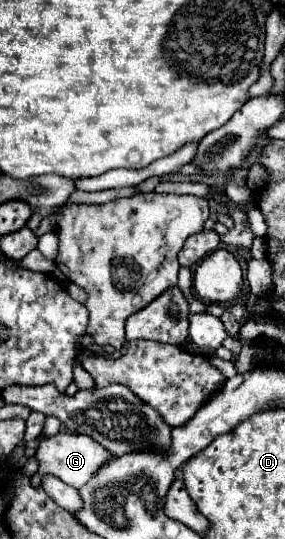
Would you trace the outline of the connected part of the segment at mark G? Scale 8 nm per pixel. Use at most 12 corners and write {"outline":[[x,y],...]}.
{"outline":[[85,434],[43,436],[35,456],[45,474],[83,488],[113,458]]}

